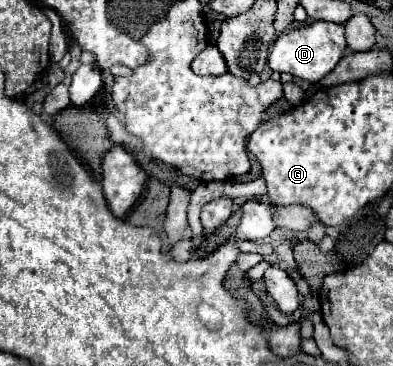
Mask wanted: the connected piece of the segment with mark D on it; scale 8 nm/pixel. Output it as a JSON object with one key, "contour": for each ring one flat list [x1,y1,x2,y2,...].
{"contour":[[312,22,310,26,302,26,302,28,280,34,270,50,268,66,274,72,288,72,296,78,302,78,308,82,318,82,334,70,334,66,340,62,340,58,344,54,344,48,346,48,346,42,344,42,342,24]]}

